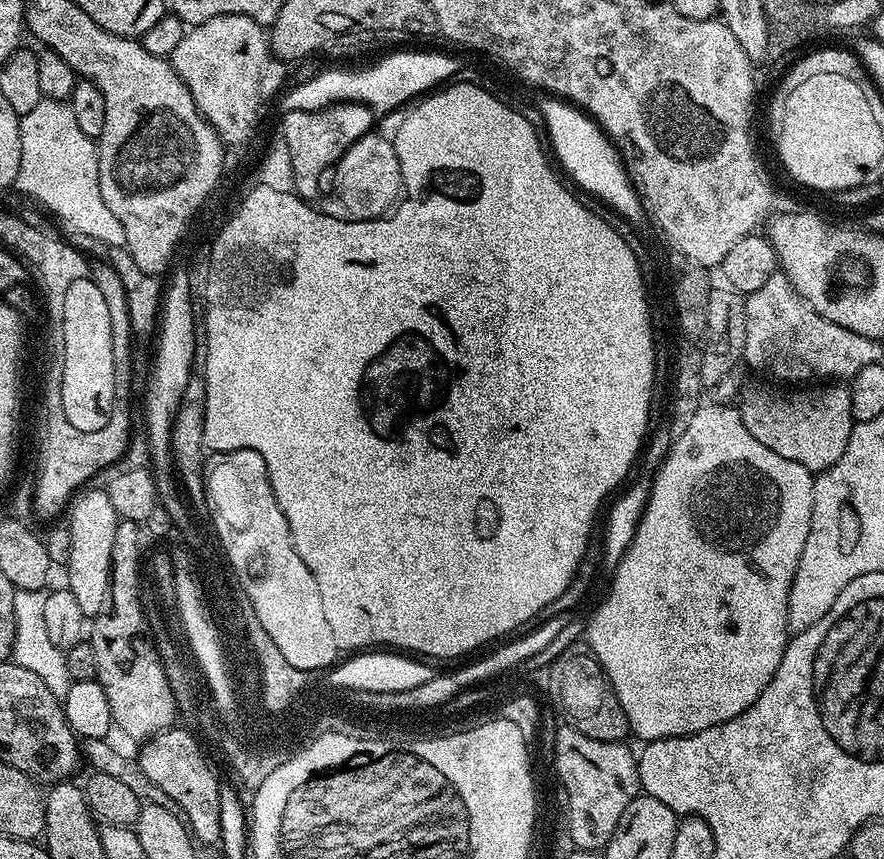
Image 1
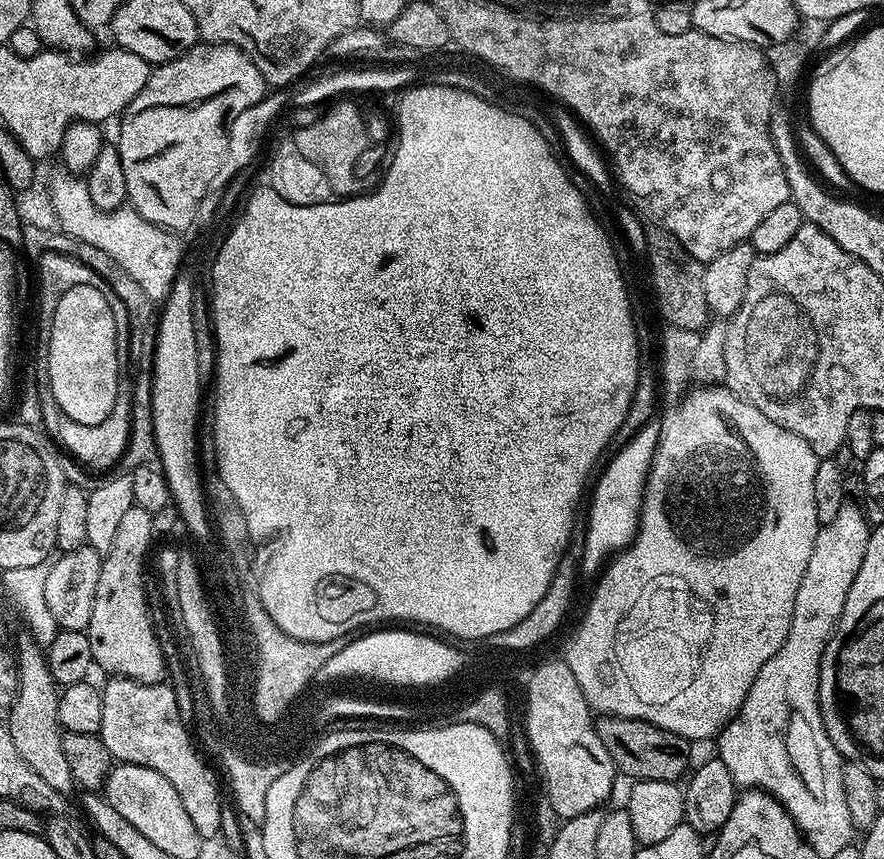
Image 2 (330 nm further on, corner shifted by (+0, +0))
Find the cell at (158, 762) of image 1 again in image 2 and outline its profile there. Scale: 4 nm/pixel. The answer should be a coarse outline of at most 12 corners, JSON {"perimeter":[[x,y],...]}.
{"perimeter":[[171,683],[103,685],[113,761],[158,770],[219,837],[220,784]]}

